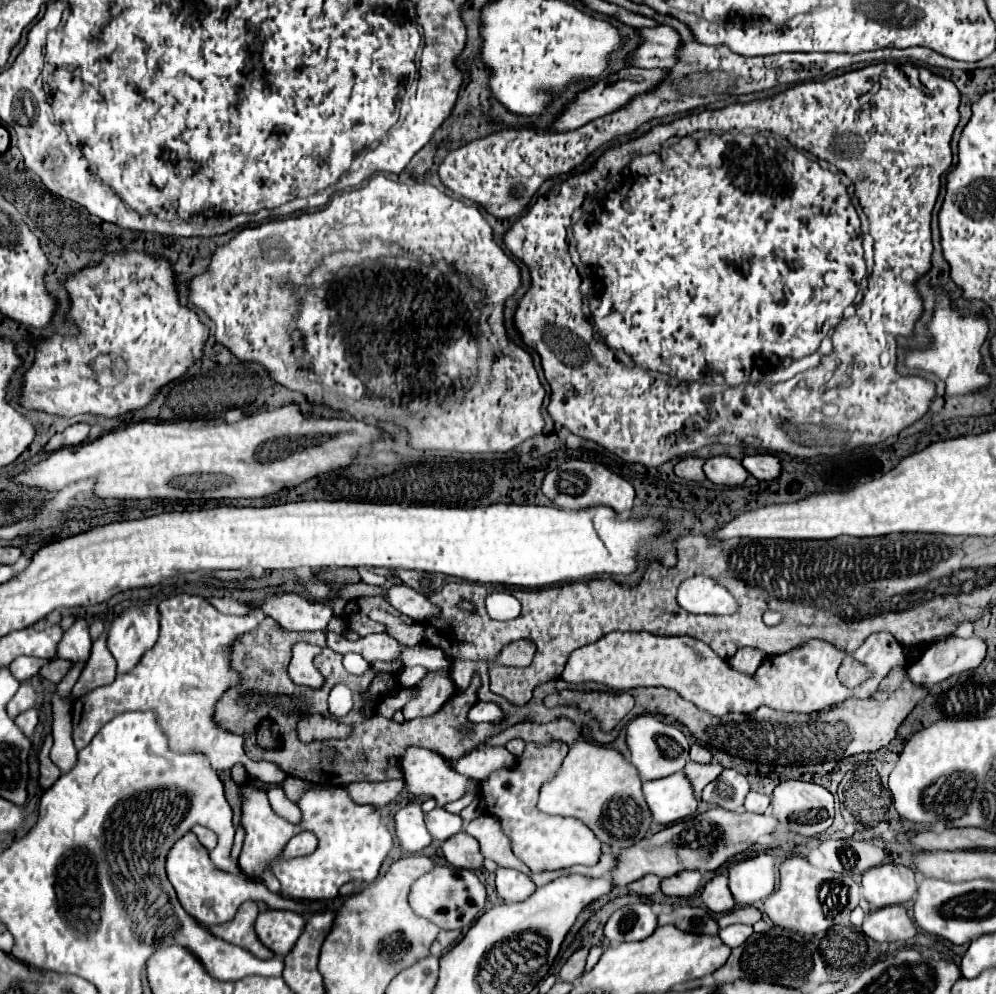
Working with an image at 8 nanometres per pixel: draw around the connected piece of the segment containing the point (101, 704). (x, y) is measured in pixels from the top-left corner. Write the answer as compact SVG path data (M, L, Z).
M178 594L168 600L164 600L158 606L160 614L160 636L158 642L146 656L138 662L134 670L128 674L118 674L116 680L104 688L94 688L86 696L80 696L78 700L72 702L72 728L74 728L74 746L80 750L84 748L92 736L106 724L110 722L116 714L130 712L130 710L154 710L160 716L160 724L166 730L170 738L170 748L178 752L206 752L210 756L210 762L218 772L232 768L240 758L244 756L242 750L242 736L236 736L222 726L214 722L214 708L222 694L230 688L234 688L240 682L240 672L232 668L232 644L236 642L238 636L254 630L260 624L260 616L250 612L244 616L232 616L232 614L222 614L218 612L206 598L202 596L190 596L190 594Z

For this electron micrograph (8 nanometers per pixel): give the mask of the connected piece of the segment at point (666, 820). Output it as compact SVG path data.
M682 772L662 780L644 782L644 798L656 824L670 824L696 810L696 798Z

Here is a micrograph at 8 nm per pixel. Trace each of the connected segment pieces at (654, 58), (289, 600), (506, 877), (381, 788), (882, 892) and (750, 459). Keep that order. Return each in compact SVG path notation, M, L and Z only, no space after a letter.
M670 26L642 28L640 48L632 54L630 64L638 68L674 68L680 60L680 34Z
M298 594L268 596L262 604L262 612L290 631L326 630L334 616L327 604L308 602Z
M498 868L496 870L496 890L504 902L522 902L536 890L536 886L526 874L518 870Z
M388 780L388 782L358 782L350 786L350 796L358 804L374 804L384 806L398 798L398 794L404 790L404 784L400 780Z
M880 864L862 876L862 896L874 908L904 904L914 898L916 888L914 870L898 864Z
M772 454L744 456L742 466L758 480L774 480L780 474L780 462Z

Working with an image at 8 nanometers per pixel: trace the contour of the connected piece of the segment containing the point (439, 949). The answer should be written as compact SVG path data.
M442 930L442 932L438 934L438 938L434 940L430 952L432 952L434 956L442 956L444 952L448 952L448 950L456 944L458 938L460 938L460 930Z

